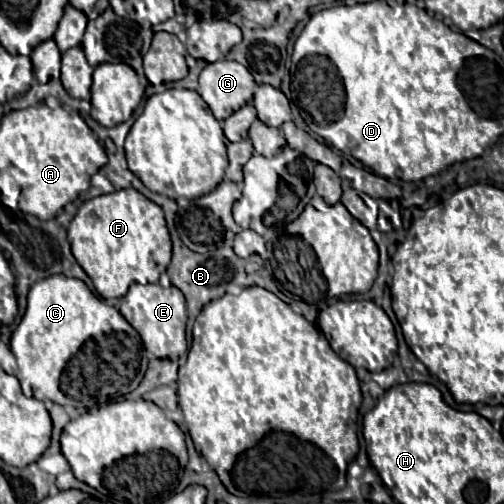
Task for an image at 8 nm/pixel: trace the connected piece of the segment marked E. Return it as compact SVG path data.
M130 284L130 290L126 296L120 298L120 312L122 316L136 328L136 332L142 336L142 342L148 352L152 352L156 358L170 358L178 360L186 352L186 300L184 294L170 286L162 288L160 284Z

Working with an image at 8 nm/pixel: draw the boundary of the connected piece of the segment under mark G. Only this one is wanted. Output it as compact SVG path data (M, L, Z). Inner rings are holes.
M218 60L206 64L200 74L198 94L204 98L216 120L226 120L230 114L250 102L256 82L252 74L234 60Z

